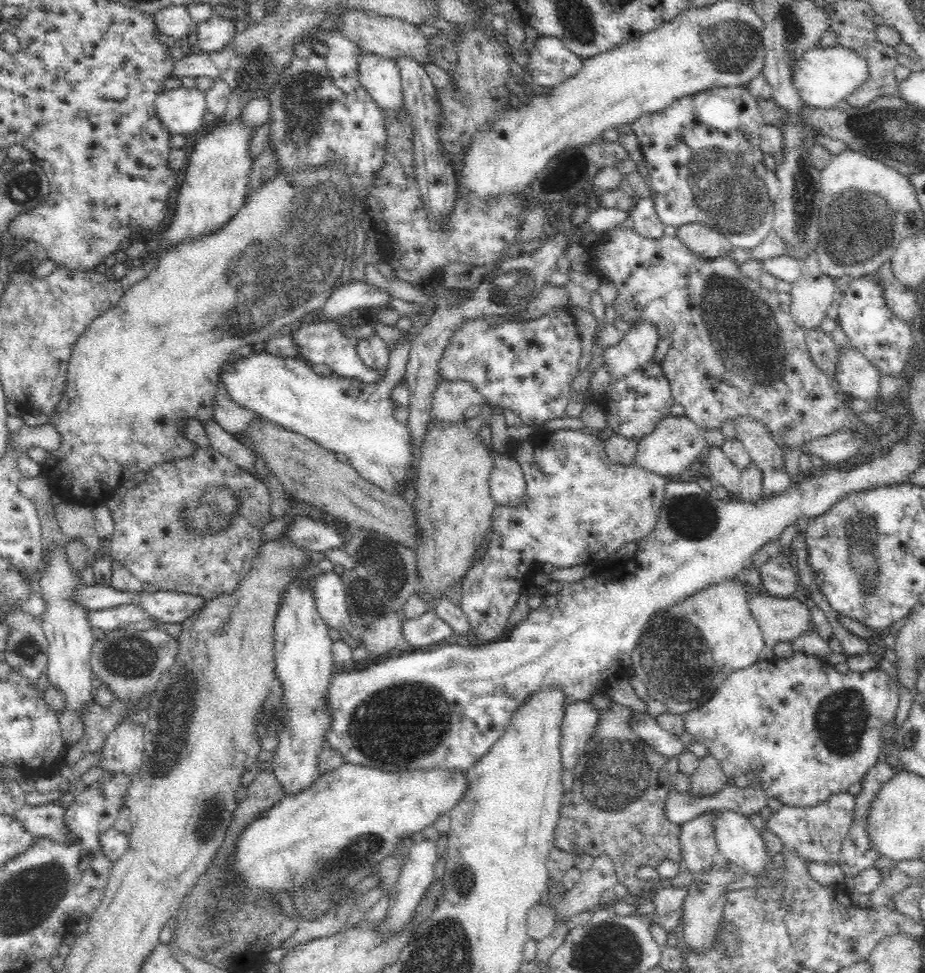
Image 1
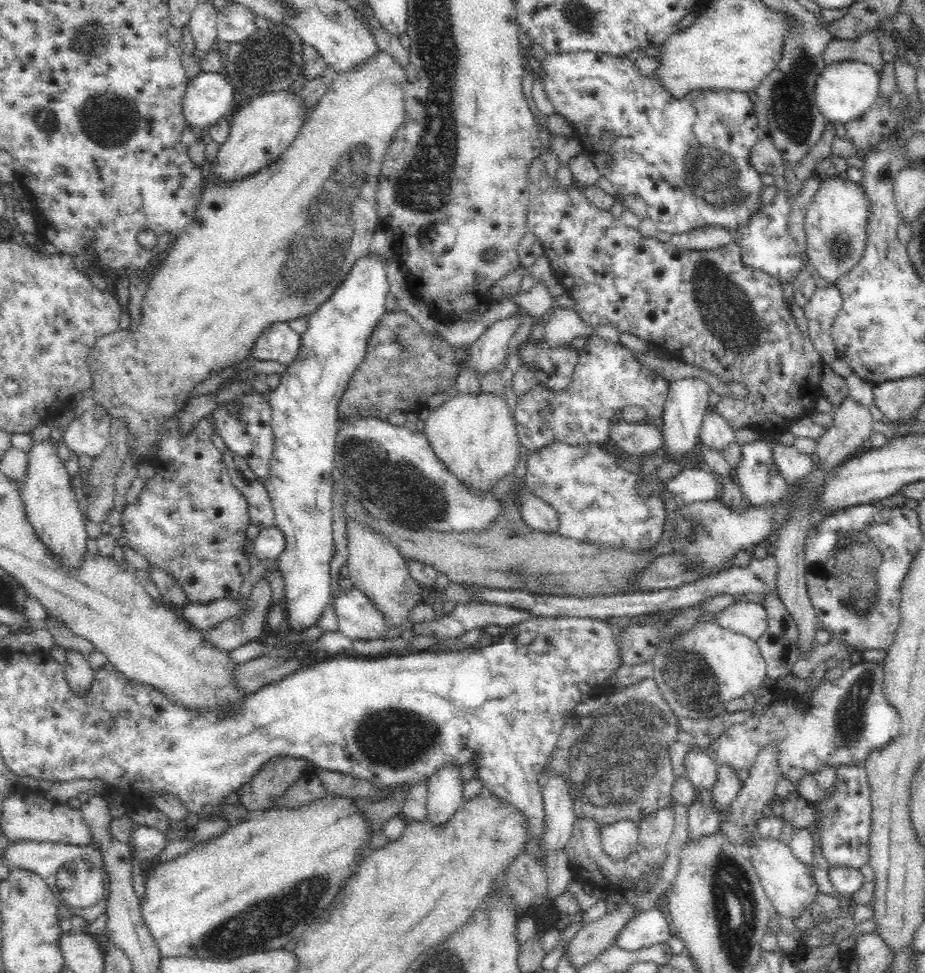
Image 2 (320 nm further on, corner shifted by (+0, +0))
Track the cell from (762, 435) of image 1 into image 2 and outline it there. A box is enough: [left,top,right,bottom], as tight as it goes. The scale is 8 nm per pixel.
[772,443,816,486]

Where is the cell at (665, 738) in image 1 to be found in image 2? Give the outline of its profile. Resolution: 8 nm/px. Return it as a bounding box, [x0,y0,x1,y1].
[685,749,717,789]

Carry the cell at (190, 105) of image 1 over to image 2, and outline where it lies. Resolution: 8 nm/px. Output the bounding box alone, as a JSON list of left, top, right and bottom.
[183,71,235,134]

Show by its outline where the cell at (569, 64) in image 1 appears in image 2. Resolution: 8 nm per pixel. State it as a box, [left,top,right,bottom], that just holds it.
[539,51,764,234]

